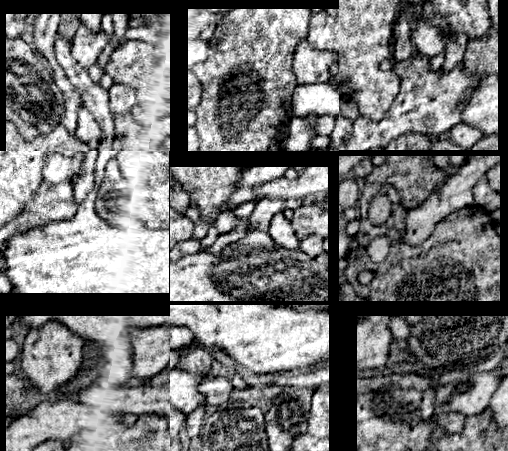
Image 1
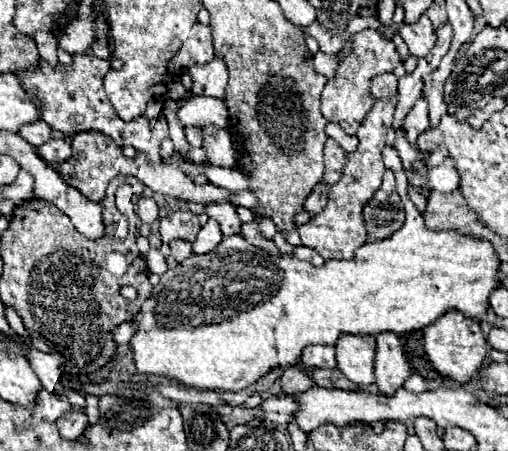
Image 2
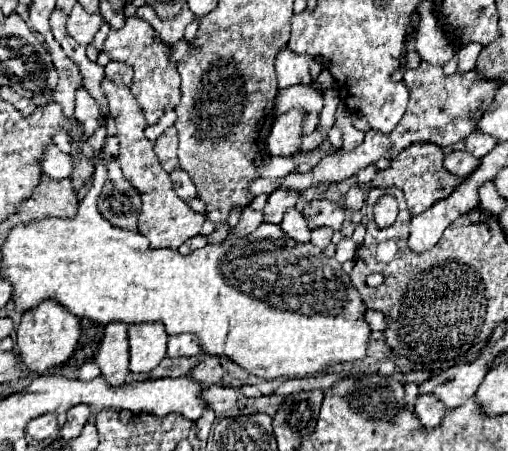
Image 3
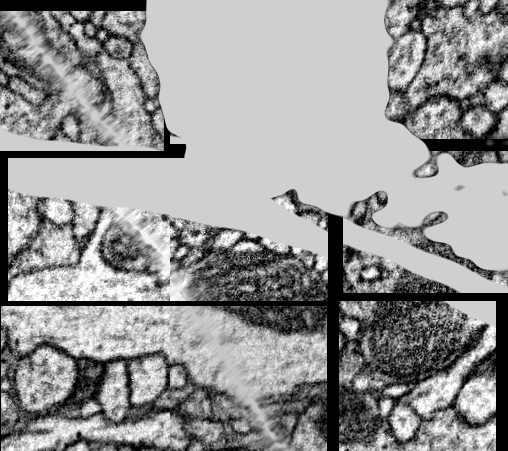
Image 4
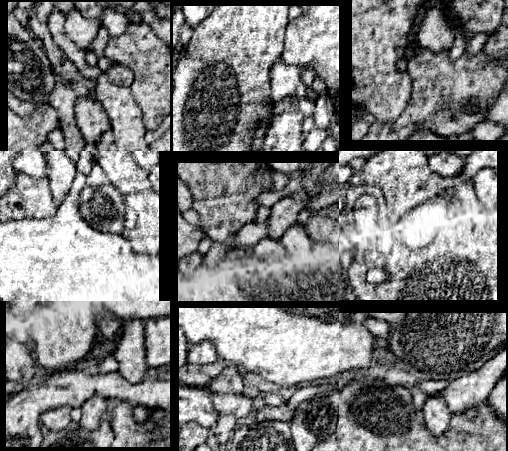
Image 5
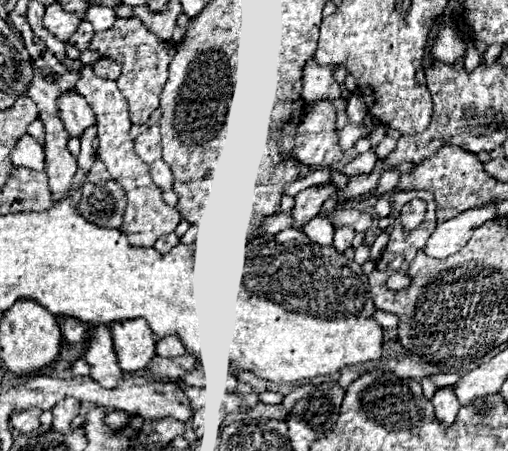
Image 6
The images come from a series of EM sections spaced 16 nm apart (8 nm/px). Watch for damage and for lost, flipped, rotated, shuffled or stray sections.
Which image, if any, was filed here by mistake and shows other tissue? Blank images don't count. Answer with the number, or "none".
none

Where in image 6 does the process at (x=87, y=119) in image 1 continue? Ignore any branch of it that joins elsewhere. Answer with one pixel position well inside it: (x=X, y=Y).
(x=74, y=113)

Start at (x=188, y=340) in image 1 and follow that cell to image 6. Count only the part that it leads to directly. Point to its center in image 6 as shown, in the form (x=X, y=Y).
(x=166, y=347)

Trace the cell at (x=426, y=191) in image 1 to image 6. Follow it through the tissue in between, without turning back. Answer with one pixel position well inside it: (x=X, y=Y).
(x=456, y=176)

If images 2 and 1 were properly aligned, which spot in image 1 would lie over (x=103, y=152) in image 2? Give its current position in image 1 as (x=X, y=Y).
(x=402, y=160)

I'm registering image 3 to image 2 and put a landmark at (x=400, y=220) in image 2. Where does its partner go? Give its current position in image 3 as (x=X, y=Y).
(x=102, y=208)

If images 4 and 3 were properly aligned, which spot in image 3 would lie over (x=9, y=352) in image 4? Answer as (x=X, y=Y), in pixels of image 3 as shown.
(x=12, y=309)

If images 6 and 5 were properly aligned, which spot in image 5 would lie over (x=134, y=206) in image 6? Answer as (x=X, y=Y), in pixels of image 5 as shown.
(x=136, y=212)

